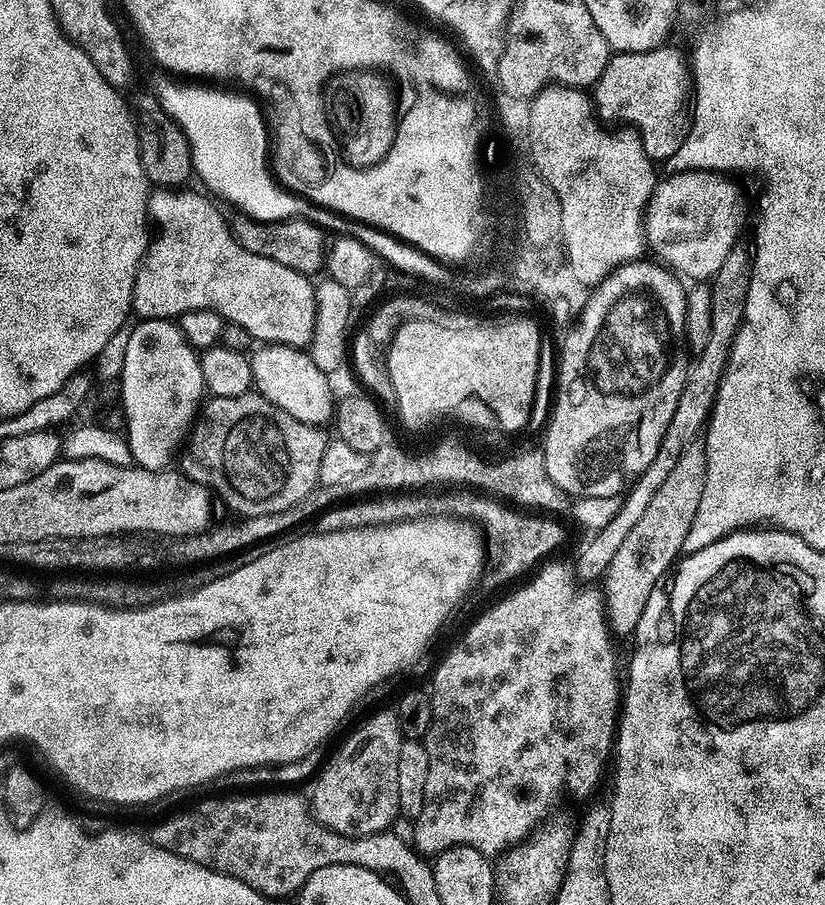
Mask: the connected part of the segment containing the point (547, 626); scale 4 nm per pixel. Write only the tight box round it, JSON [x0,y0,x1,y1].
[412,562,622,858]

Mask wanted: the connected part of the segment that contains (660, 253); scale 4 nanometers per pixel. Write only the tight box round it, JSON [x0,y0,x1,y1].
[644,170,744,281]

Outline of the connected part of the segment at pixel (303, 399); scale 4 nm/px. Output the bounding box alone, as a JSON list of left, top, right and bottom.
[250,343,334,426]

